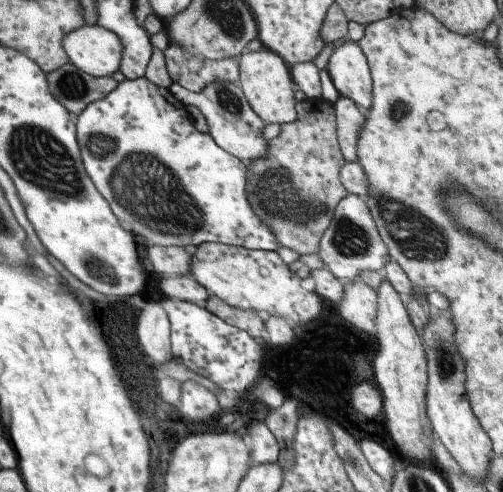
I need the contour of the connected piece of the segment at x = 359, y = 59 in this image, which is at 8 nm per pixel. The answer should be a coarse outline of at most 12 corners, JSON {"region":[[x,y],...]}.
{"region":[[354,41],[335,48],[325,69],[339,96],[371,106],[368,64]]}

